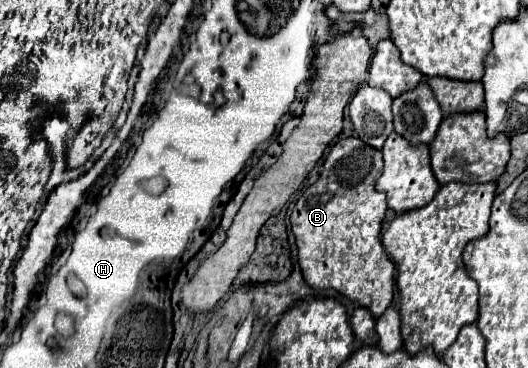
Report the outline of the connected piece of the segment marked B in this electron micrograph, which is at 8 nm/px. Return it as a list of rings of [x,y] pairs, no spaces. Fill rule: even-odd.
[[[344,138],[330,148],[330,154],[324,160],[324,170],[316,184],[308,186],[296,202],[296,208],[290,216],[292,232],[298,246],[298,262],[304,274],[304,280],[312,288],[334,288],[352,302],[368,308],[374,318],[380,318],[394,298],[394,274],[396,266],[388,258],[382,242],[380,230],[386,214],[386,196],[374,188],[376,180],[382,174],[382,152],[366,146],[360,138]]]

